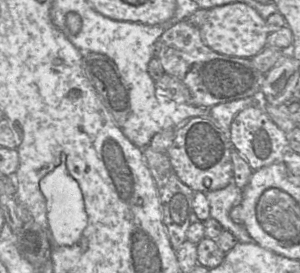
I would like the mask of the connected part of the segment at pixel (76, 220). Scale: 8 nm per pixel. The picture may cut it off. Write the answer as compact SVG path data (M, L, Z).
M61 162L53 171L44 176L39 183L40 191L46 199L47 219L53 242L58 246L71 246L77 243L87 226L87 213L79 184Z

